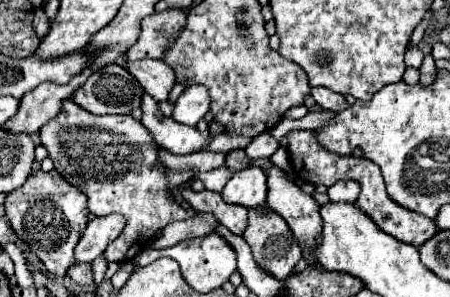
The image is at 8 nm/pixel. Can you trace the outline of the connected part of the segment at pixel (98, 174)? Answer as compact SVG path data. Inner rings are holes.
M72 99L64 101L62 111L40 129L42 145L56 161L56 169L80 191L88 195L88 209L92 215L120 213L126 217L126 227L104 251L108 261L134 259L140 239L154 237L156 229L168 223L188 219L194 211L184 211L168 193L178 177L192 177L186 173L172 173L162 167L158 159L158 145L148 129L132 115L94 115L78 107Z

